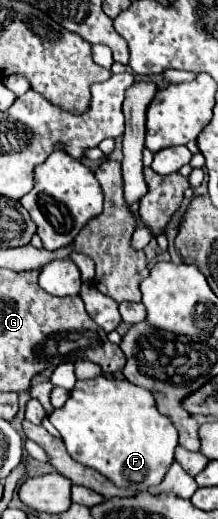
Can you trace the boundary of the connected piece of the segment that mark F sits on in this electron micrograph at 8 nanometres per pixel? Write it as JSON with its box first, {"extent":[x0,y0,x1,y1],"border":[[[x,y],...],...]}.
{"extent":[49,376,177,492],"border":[[[105,376],[79,380],[69,400],[49,420],[59,430],[73,460],[95,468],[123,490],[145,492],[149,486],[161,484],[173,464],[173,450],[177,446],[175,426],[159,414],[149,390],[127,380]]]}

